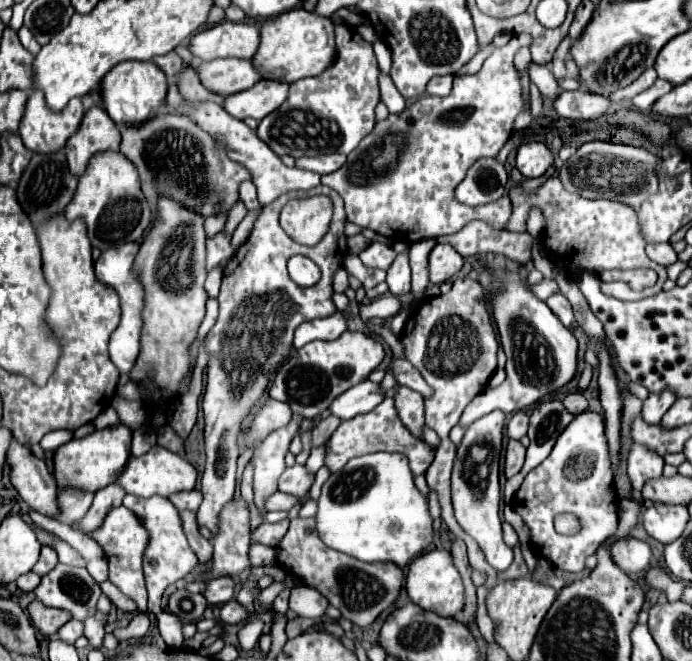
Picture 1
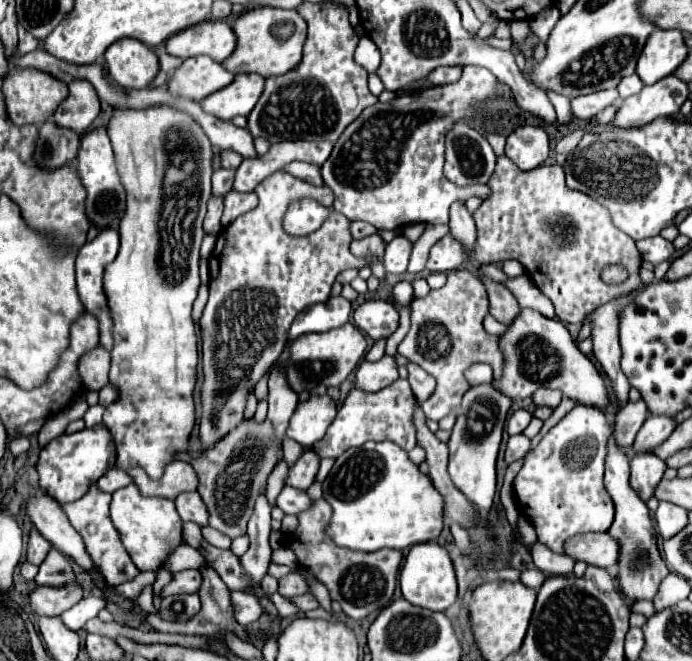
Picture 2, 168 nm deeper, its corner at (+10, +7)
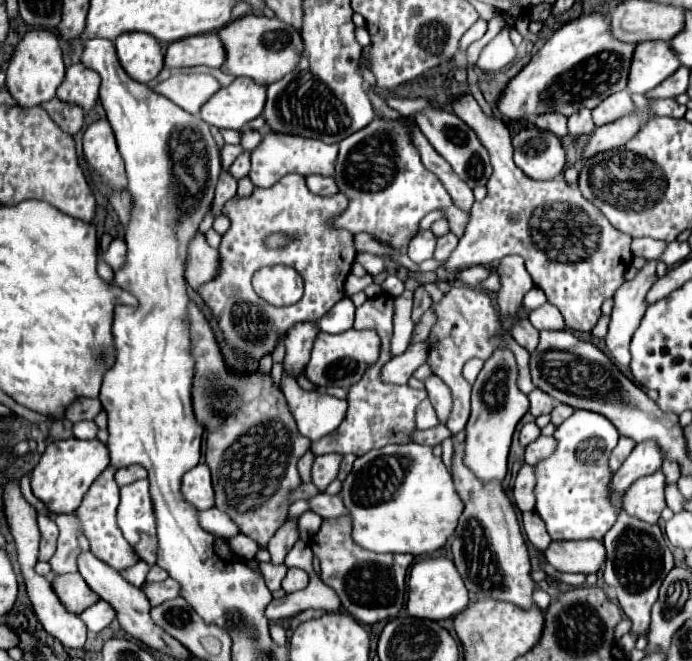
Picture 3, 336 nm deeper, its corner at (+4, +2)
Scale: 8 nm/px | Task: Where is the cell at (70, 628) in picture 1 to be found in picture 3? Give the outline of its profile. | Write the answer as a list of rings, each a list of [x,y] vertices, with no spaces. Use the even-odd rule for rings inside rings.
[[[102,599],[80,613],[80,619],[86,623],[88,631],[94,631],[94,633],[100,633],[104,627],[108,627],[114,617],[116,617],[114,609],[108,603],[104,603]]]

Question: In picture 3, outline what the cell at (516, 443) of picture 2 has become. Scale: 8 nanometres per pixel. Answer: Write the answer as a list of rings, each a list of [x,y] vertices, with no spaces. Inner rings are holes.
[[[540,435],[536,441],[532,441],[532,443],[524,449],[524,461],[526,461],[528,465],[536,465],[536,463],[540,463],[542,459],[550,457],[554,449],[556,449],[556,439],[554,439],[554,437],[544,437],[544,435]]]

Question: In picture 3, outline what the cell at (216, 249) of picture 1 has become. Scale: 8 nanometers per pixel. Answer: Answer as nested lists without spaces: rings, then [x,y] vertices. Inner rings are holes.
[[[222,171],[220,179],[218,179],[218,187],[216,187],[214,207],[212,207],[214,217],[220,217],[220,215],[222,215],[224,205],[226,205],[234,195],[236,195],[236,181],[234,181],[234,177],[230,179],[230,175],[228,175],[226,171]]]

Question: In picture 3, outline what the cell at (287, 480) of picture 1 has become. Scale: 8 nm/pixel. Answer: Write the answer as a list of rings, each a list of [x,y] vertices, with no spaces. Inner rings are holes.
[[[336,453],[316,457],[312,465],[312,483],[318,487],[318,491],[324,491],[336,479],[340,459],[342,455],[336,455]]]

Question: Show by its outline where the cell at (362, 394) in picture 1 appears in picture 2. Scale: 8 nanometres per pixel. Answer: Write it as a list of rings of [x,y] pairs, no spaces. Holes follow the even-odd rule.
[[[384,356],[378,362],[368,362],[364,360],[358,366],[358,376],[356,376],[356,388],[362,388],[366,392],[378,392],[386,388],[388,384],[398,380],[398,364],[394,356]]]

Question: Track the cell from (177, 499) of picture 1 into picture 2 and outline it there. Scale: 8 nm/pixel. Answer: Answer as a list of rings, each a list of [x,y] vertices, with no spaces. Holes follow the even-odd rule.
[[[198,492],[180,494],[180,498],[176,498],[174,504],[176,504],[176,510],[178,510],[182,522],[196,522],[202,528],[208,526],[208,510]]]

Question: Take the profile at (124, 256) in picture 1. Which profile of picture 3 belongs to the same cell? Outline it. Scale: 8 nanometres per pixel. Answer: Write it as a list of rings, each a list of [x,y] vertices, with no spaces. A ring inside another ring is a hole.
[[[112,239],[110,247],[100,253],[100,259],[108,263],[112,269],[120,269],[126,261],[126,243],[124,239]]]

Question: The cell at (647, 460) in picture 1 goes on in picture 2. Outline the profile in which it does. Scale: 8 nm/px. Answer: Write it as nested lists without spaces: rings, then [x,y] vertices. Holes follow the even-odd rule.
[[[636,454],[630,460],[630,486],[636,494],[648,502],[654,496],[656,484],[662,480],[666,472],[666,462],[660,460],[656,454]]]

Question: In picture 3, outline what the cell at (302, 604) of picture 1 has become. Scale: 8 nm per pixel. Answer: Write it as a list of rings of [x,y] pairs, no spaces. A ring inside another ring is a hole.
[[[288,569],[286,577],[282,579],[282,589],[286,593],[294,593],[298,589],[304,589],[308,585],[308,573],[302,569]]]

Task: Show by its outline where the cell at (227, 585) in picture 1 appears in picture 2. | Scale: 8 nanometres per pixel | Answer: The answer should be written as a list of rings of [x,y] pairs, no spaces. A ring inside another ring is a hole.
[[[180,570],[172,574],[172,580],[162,588],[160,598],[172,596],[172,594],[188,594],[188,592],[198,592],[202,584],[202,576],[198,570]]]

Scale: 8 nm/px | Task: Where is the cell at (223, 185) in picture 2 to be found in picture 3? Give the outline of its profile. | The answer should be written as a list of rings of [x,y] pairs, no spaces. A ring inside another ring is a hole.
[[[244,151],[244,153],[232,163],[232,167],[230,167],[228,171],[230,171],[230,175],[232,175],[236,181],[240,181],[242,177],[246,177],[248,171],[250,171],[250,153]]]

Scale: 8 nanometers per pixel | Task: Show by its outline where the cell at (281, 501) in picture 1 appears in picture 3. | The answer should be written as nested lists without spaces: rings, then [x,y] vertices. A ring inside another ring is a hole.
[[[318,493],[314,497],[308,499],[308,505],[310,505],[310,511],[318,513],[320,517],[340,517],[340,515],[346,515],[346,507],[342,503],[342,499],[336,495],[326,495],[326,493]]]

